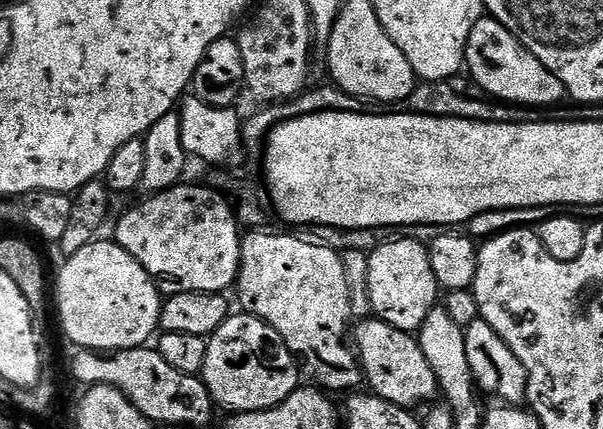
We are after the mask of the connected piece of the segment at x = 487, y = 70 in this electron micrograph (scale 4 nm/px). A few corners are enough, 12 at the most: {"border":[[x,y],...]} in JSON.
{"border":[[496,20],[473,26],[465,68],[488,97],[545,109],[562,82]]}

